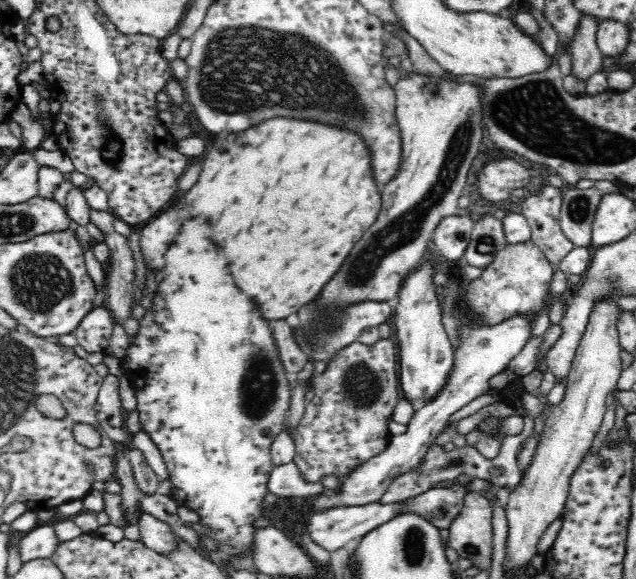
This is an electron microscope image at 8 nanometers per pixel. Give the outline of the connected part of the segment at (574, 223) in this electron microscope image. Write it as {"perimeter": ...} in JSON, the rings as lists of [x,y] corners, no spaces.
{"perimeter":[[[576,186],[564,189],[560,210],[563,235],[575,246],[588,248],[593,244],[594,214],[601,194],[596,187],[579,190]]]}

